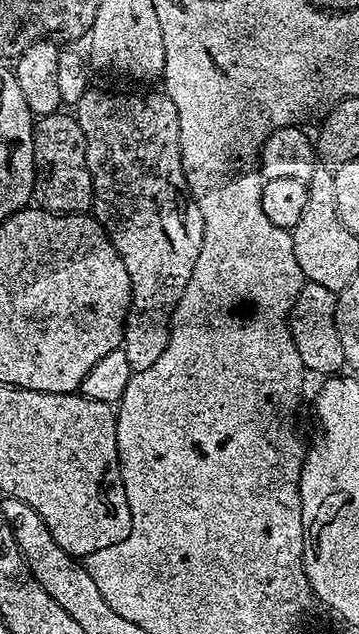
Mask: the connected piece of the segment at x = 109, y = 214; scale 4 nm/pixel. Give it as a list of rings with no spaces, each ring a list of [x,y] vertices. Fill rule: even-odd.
[[[97,87],[86,90],[86,94],[82,96],[76,107],[76,116],[80,123],[80,131],[84,131],[88,171],[92,175],[92,187],[94,188],[92,216],[94,220],[102,224],[103,231],[109,235],[120,259],[124,259],[124,268],[128,270],[130,310],[126,316],[126,326],[122,332],[120,348],[124,351],[124,355],[128,355],[131,370],[139,373],[152,367],[152,363],[156,363],[156,359],[160,359],[160,355],[164,355],[164,347],[168,347],[170,324],[174,318],[176,303],[180,303],[180,295],[184,295],[184,287],[188,287],[188,279],[192,279],[192,267],[196,267],[196,258],[200,256],[200,243],[204,239],[204,219],[200,215],[200,207],[196,207],[194,198],[190,196],[190,191],[186,188],[186,176],[180,155],[180,119],[176,115],[176,103],[172,103],[172,99],[165,91],[158,91],[158,93],[105,93],[104,90],[97,89]]]

